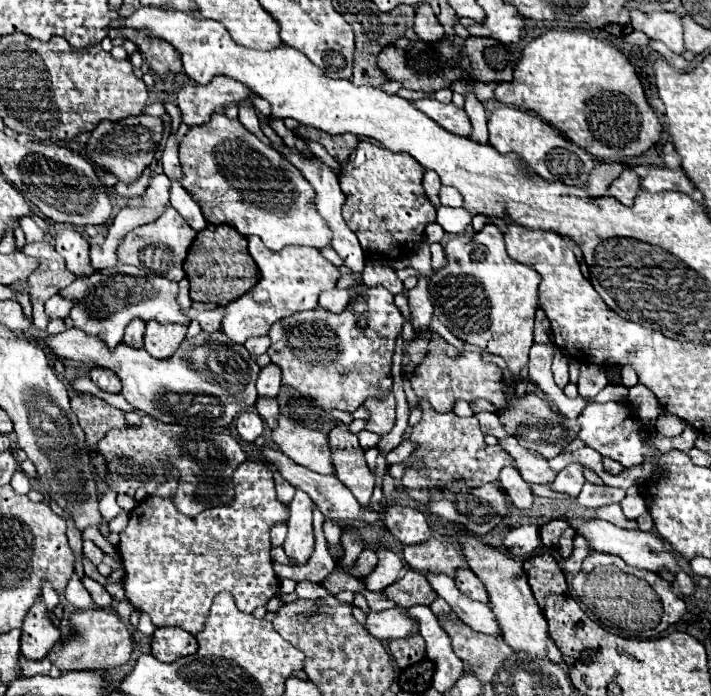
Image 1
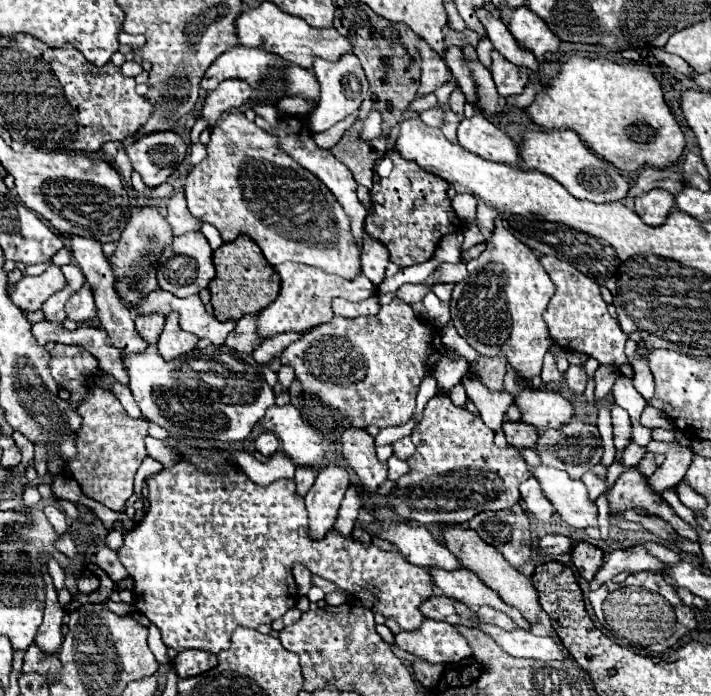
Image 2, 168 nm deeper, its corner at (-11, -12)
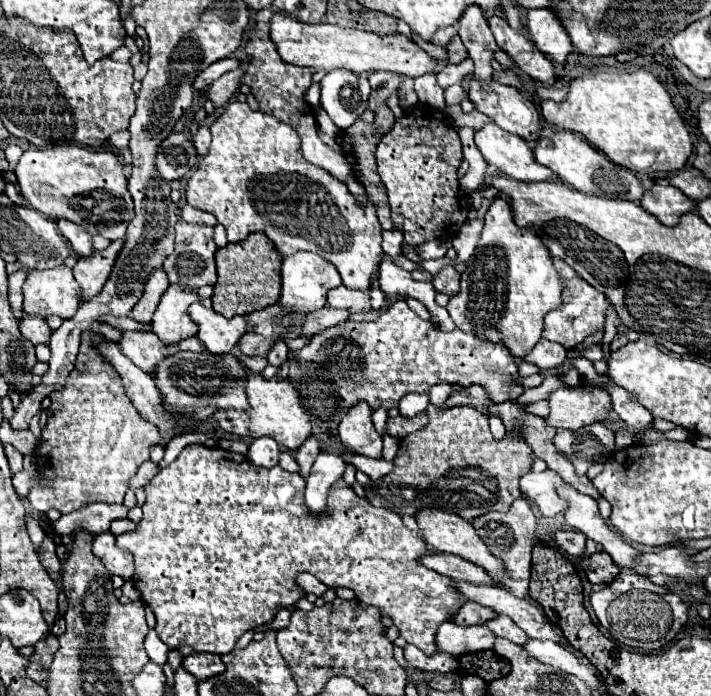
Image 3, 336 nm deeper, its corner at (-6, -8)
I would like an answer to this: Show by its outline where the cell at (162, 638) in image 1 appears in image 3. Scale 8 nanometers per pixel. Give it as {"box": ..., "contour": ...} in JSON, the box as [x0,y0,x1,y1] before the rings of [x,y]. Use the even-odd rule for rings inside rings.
{"box":[182,654,226,680],"contour":[[[190,654],[184,658],[182,666],[194,674],[198,680],[208,680],[212,676],[218,676],[222,674],[226,668],[224,668],[224,662],[220,660],[220,656],[214,656],[214,654]]]}

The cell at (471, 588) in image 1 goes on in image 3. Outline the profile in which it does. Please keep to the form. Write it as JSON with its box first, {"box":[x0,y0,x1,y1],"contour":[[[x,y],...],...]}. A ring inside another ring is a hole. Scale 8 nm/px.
{"box":[486,616,528,646],"contour":[[[496,616],[494,620],[488,620],[486,626],[488,626],[496,636],[506,638],[506,640],[518,644],[518,646],[522,646],[522,644],[528,642],[528,634],[522,632],[508,616]]]}

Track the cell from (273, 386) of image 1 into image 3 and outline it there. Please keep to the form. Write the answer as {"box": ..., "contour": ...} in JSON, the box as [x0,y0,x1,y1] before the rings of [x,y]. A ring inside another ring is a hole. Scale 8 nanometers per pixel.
{"box":[268,340,288,368],"contour":[[[276,340],[274,346],[272,346],[270,352],[268,352],[268,362],[270,362],[272,366],[280,368],[286,358],[288,358],[288,346],[286,346],[286,342],[284,342],[284,340]]]}

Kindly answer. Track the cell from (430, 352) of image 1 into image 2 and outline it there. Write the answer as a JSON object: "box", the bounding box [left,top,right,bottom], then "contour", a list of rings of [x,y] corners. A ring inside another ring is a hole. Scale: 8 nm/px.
{"box":[515,388,573,430],"contour":[[[525,388],[515,396],[515,406],[521,410],[521,420],[537,430],[561,428],[573,416],[573,406],[557,392]]]}

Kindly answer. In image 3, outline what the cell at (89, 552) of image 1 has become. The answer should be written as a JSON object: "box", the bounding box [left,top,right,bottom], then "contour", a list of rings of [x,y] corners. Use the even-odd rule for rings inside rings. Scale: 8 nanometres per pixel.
{"box":[92,532,134,580],"contour":[[[112,532],[98,534],[92,544],[92,552],[114,576],[122,576],[124,580],[134,576],[134,556],[128,550],[116,546],[116,536]]]}

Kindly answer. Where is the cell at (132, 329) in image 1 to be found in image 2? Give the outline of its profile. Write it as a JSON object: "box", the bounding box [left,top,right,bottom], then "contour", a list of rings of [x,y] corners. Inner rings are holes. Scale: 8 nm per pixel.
{"box":[135,316,165,346],"contour":[[[137,316],[135,318],[135,328],[139,332],[139,336],[149,344],[155,346],[159,340],[159,334],[163,330],[165,318],[163,316]]]}

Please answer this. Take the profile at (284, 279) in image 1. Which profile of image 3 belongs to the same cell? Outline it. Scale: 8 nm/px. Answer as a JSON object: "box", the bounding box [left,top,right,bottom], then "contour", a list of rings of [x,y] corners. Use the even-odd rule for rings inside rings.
{"box":[278,252,342,312],"contour":[[[296,252],[292,256],[286,256],[282,262],[282,296],[278,302],[286,308],[314,312],[326,306],[328,290],[336,288],[338,284],[342,284],[342,280],[332,262],[312,252]]]}

